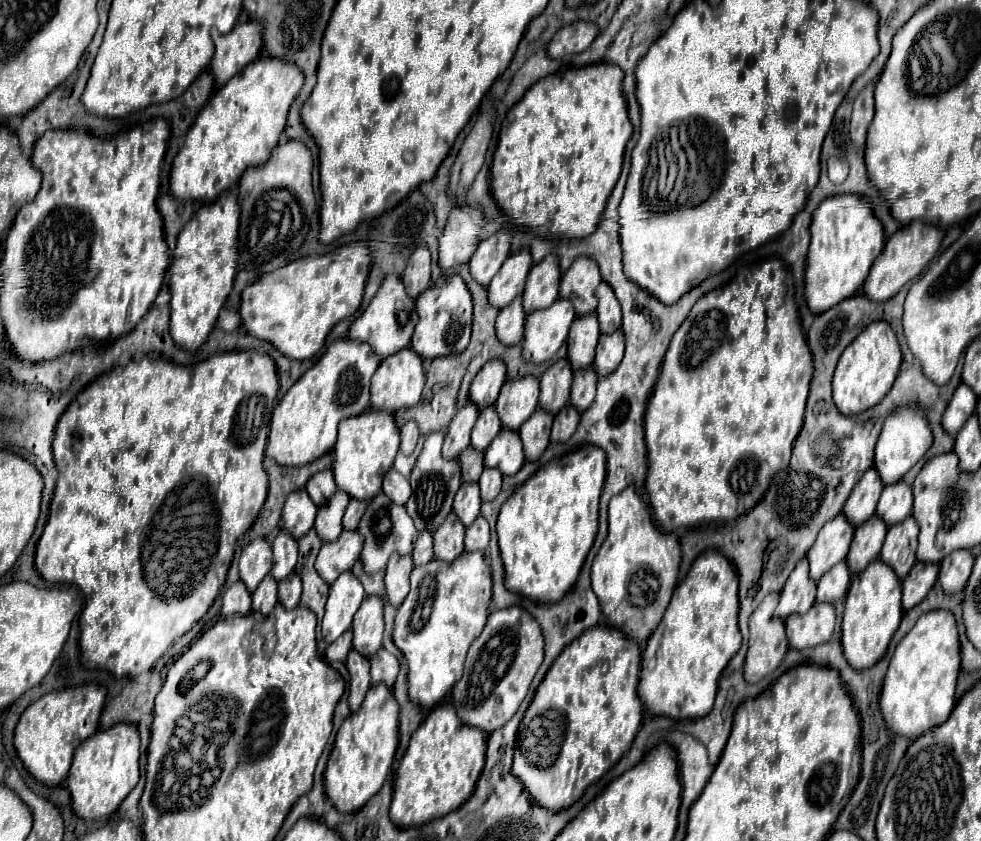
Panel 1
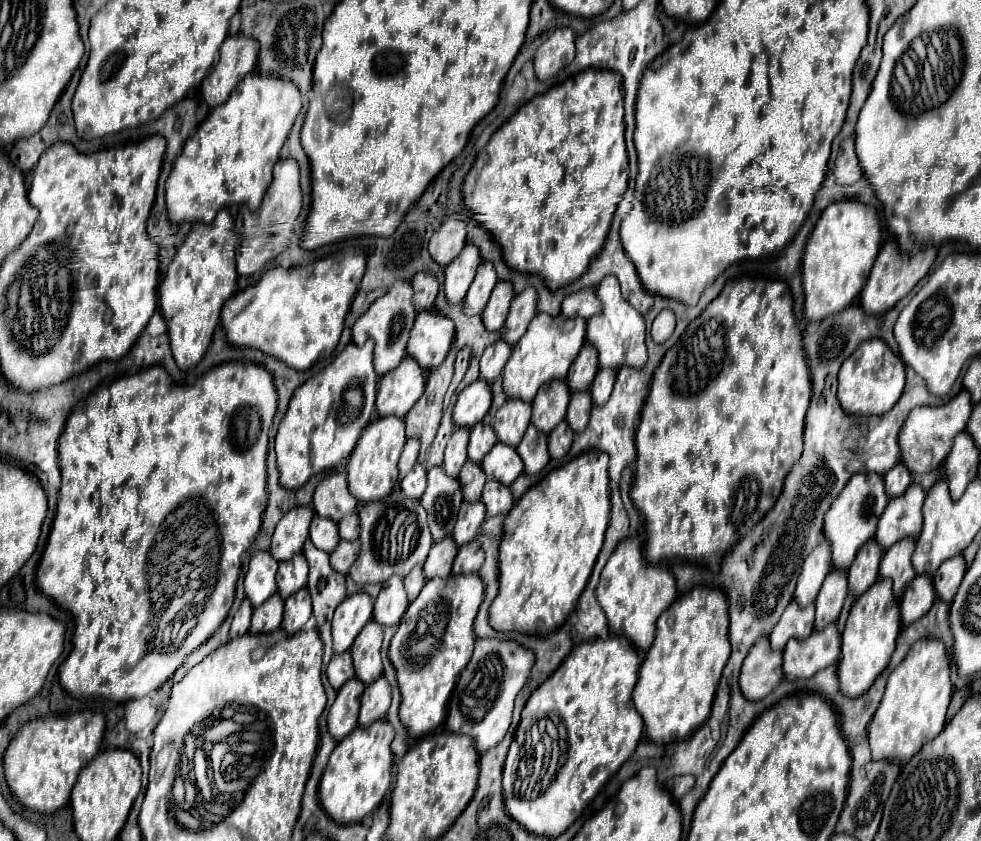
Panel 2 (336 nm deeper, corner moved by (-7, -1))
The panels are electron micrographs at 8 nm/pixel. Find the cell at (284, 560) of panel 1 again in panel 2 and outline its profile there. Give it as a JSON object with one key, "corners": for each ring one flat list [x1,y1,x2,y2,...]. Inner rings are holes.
{"corners":[[297,553,293,559,281,561,277,573,279,573,277,577,279,595,287,599,291,593,305,587,307,583,307,559,303,557,303,553]]}

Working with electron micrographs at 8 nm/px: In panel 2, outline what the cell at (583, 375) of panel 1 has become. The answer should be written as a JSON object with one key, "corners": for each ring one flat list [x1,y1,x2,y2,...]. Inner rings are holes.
{"corners":[[589,391,571,395,569,409,567,409,567,423,571,425,571,429,575,433,583,433,583,429,587,427,587,421,591,417,591,409,593,409,593,401,591,401]]}

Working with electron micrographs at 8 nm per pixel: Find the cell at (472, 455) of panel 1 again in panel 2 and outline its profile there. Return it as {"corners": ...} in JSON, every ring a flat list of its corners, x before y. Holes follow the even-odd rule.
{"corners":[[465,461,463,469,459,473,459,481,461,481,465,501,479,501,481,499,481,491,485,485,485,473,479,467,479,463]]}

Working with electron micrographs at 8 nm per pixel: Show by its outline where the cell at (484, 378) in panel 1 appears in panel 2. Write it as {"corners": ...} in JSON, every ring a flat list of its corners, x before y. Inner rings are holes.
{"corners":[[483,379,473,381,471,385,467,385,455,403,453,409,453,421,455,425,461,427,473,427,479,421,483,421,483,417,487,415,487,411,491,409,491,385]]}

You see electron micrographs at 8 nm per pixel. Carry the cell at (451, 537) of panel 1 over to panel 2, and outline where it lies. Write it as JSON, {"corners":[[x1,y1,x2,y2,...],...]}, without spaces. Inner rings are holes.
{"corners":[[445,537,443,541,433,543,433,547,429,551,429,557,425,561,427,579,431,579,431,577,449,577,457,549,459,547,455,545,455,541,451,537]]}

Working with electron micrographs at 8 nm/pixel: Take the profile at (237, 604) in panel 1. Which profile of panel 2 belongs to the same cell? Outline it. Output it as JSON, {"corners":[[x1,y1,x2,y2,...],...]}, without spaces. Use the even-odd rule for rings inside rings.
{"corners":[[243,599,243,603,239,605,239,609,237,609,235,617,233,617,233,623,231,623,231,633,229,633,231,639,243,637,243,635,249,631,249,625,251,625,251,613,253,613,251,601,249,601,249,599]]}

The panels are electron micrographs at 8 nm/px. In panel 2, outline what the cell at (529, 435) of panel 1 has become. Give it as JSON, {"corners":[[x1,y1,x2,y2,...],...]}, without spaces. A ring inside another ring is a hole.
{"corners":[[529,425,521,443,517,445,517,453,525,463,525,473,535,475,549,463,549,451,547,451,547,435,539,433,535,425]]}

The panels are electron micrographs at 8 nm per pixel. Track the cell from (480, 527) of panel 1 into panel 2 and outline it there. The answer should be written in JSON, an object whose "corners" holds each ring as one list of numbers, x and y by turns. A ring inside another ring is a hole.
{"corners":[[475,539,475,541,459,547,459,553,457,553,455,563,453,563,453,573,455,575,461,575,461,573,477,573,483,567,483,561,485,561,483,547]]}

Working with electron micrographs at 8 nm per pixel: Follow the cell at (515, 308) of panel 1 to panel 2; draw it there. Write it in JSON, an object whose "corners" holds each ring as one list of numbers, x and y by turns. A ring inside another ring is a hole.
{"corners":[[503,339,495,341,493,345,489,345,481,357,481,379,493,383,493,379,497,379,505,367,505,363,509,361,511,355,511,345]]}

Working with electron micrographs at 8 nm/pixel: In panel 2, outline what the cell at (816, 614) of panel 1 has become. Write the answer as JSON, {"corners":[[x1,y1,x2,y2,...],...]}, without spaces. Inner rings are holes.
{"corners":[[837,625,815,629,803,641,789,641,783,651,785,679,805,679,839,661,841,637]]}

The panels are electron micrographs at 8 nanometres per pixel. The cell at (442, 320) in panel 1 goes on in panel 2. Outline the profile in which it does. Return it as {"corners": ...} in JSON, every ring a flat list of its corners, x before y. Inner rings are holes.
{"corners":[[435,307,423,313,417,313,411,337,407,343,407,353,423,367,433,369,441,365,447,351,451,349,455,337,455,323,449,317,443,317]]}

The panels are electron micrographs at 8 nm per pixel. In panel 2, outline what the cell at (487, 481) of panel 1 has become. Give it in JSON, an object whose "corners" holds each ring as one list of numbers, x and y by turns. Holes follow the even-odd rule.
{"corners":[[487,481,481,501,487,507,487,517,507,515,513,509,513,493,509,487,501,485,501,481]]}

